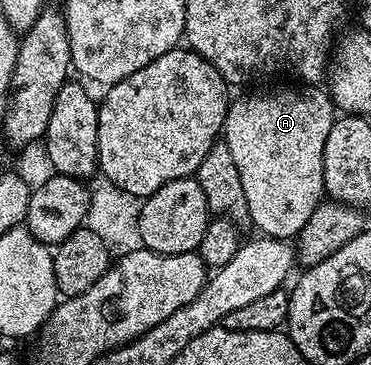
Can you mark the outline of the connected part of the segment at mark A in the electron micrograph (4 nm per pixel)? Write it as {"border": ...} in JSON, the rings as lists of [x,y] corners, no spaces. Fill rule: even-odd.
{"border":[[[305,84],[296,90],[293,86],[285,86],[282,90],[265,90],[262,94],[245,94],[242,98],[234,97],[229,103],[229,110],[225,113],[225,124],[223,127],[223,141],[231,150],[235,165],[239,168],[239,177],[243,184],[243,194],[246,196],[246,206],[249,209],[249,222],[257,225],[262,235],[270,238],[284,238],[286,240],[296,239],[297,234],[311,220],[311,216],[317,211],[317,207],[323,201],[325,194],[325,181],[323,180],[323,148],[327,144],[327,132],[331,132],[335,121],[335,107],[333,99],[329,97],[324,89],[313,84]]]}

